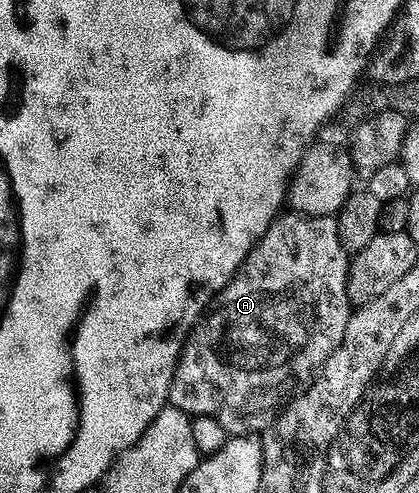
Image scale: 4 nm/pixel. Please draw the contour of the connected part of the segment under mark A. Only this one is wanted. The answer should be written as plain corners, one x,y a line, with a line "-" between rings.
282,213
270,224
258,239
254,240
254,247
247,253
238,272
224,285
222,291
214,296
209,307
198,316
189,335
182,340
182,352
178,357
178,364
174,369
174,376
170,382
169,406
186,412
187,415
208,415
215,418
226,431
227,436
253,435
261,433
270,426
274,416
282,410
284,404
295,393
307,388
315,382
318,370
328,361
328,357
340,345
344,337
344,329
350,320
352,310
348,301
346,288
346,268
348,266
348,252
342,247
338,236
337,218
329,215
305,216
297,213

